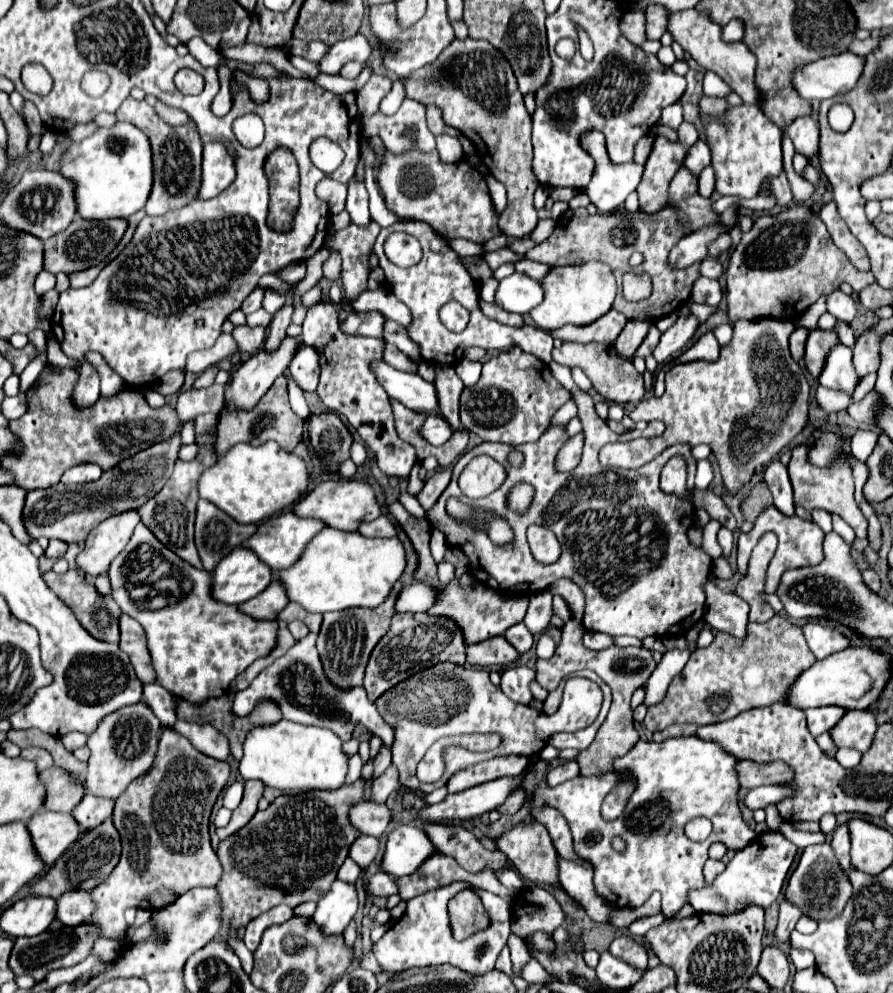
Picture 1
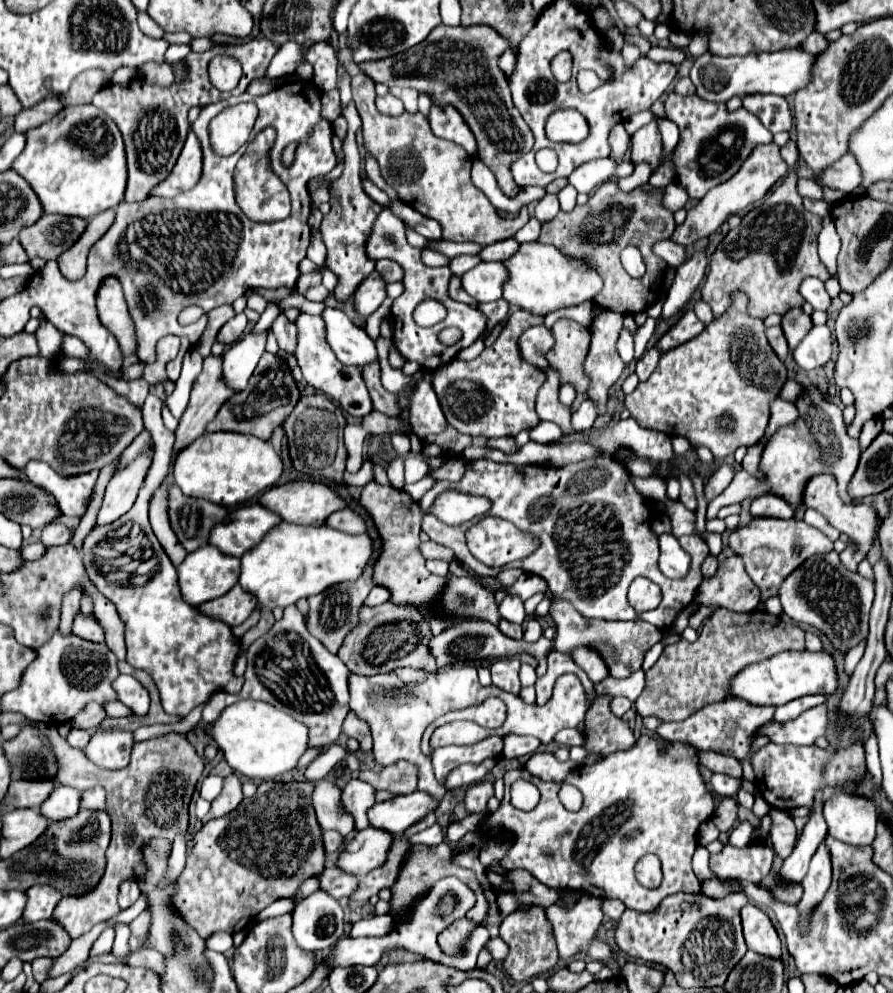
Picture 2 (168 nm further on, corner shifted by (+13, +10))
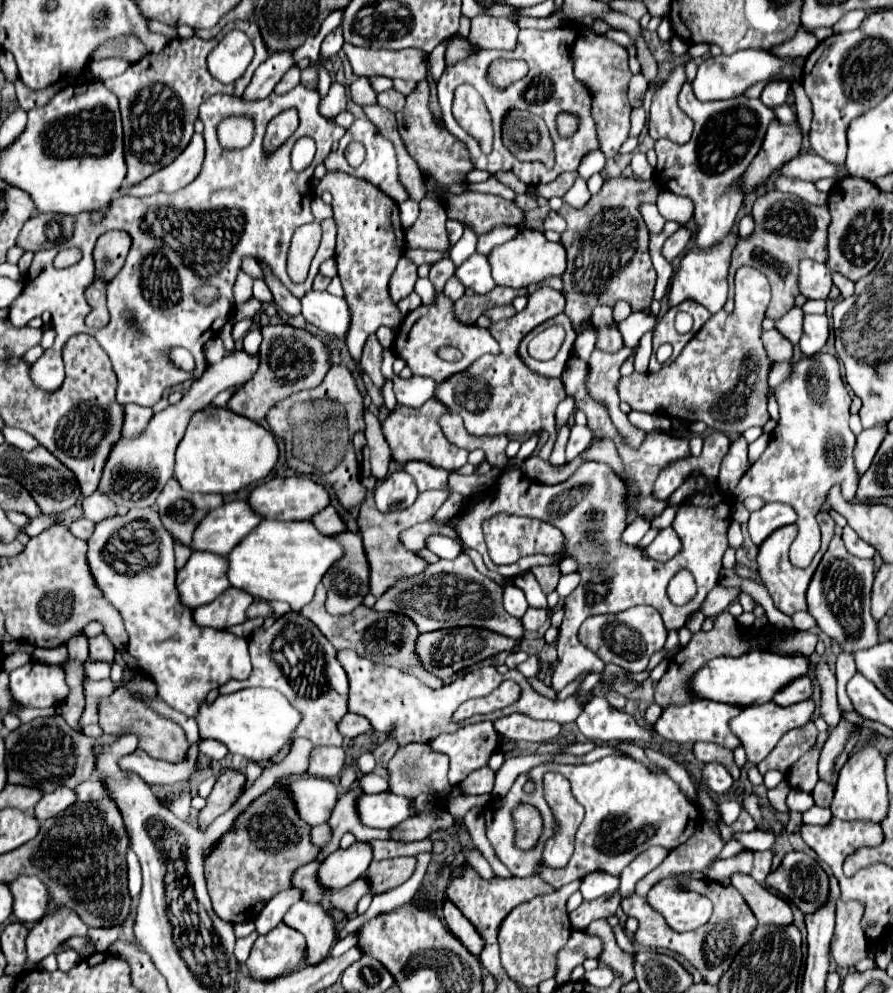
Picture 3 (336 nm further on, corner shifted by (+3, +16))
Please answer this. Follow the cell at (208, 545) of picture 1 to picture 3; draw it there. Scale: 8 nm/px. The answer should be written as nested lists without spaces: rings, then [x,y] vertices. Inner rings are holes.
[[[169,480],[163,492],[157,498],[157,512],[163,526],[185,546],[189,546],[189,536],[201,518],[223,504],[223,498],[217,494],[191,494],[185,492],[177,480]]]

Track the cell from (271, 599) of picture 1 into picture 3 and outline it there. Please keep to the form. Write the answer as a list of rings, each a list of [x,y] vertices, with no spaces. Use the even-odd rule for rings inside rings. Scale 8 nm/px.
[[[227,588],[213,602],[193,610],[193,620],[197,626],[225,630],[229,626],[245,622],[245,610],[251,606],[253,598],[237,588]]]

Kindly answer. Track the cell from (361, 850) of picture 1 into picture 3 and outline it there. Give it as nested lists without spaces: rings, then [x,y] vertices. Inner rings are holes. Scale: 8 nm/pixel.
[[[327,824],[313,826],[309,836],[311,836],[311,842],[313,842],[317,848],[321,848],[321,846],[325,846],[327,840],[329,840],[329,826],[327,826]]]

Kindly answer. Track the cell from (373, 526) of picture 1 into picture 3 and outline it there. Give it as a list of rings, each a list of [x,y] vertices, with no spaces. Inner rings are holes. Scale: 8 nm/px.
[[[327,506],[321,512],[317,512],[317,516],[311,518],[311,524],[325,536],[331,536],[331,534],[337,534],[337,532],[345,530],[343,520],[339,518],[339,514],[333,506]]]

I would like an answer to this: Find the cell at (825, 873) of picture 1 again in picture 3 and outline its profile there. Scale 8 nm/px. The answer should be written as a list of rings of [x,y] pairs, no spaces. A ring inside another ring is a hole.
[[[787,780],[779,782],[775,788],[771,788],[771,790],[769,790],[769,802],[771,802],[771,806],[775,806],[779,812],[787,812],[785,798],[787,798],[789,790],[791,790],[791,786],[789,786],[789,782],[787,782]]]

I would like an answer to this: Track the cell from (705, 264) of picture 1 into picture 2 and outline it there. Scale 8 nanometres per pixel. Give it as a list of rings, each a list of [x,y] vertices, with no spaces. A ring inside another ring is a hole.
[[[663,240],[663,242],[657,242],[653,246],[653,252],[663,258],[669,266],[681,266],[685,260],[687,260],[687,254],[685,254],[685,246],[679,246],[671,240]]]

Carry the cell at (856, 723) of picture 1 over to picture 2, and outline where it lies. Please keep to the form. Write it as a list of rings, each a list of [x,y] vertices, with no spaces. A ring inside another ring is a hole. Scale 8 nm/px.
[[[815,706],[807,710],[807,714],[801,714],[795,718],[795,722],[785,722],[781,726],[767,724],[759,734],[769,734],[771,742],[777,744],[799,744],[799,746],[811,746],[819,736],[825,736],[829,730],[829,714],[827,706]]]

